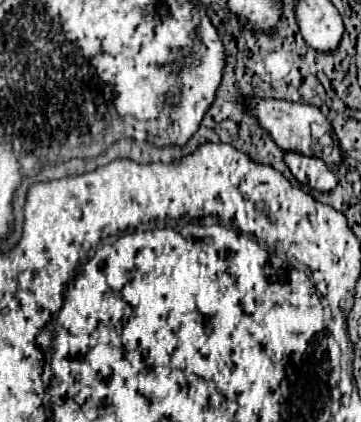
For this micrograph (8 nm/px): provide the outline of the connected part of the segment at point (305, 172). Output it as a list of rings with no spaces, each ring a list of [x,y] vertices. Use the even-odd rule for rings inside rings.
[[[285,151],[283,159],[291,173],[297,177],[297,181],[303,185],[311,185],[319,191],[331,191],[337,185],[335,173],[319,157],[309,157],[297,151]]]

